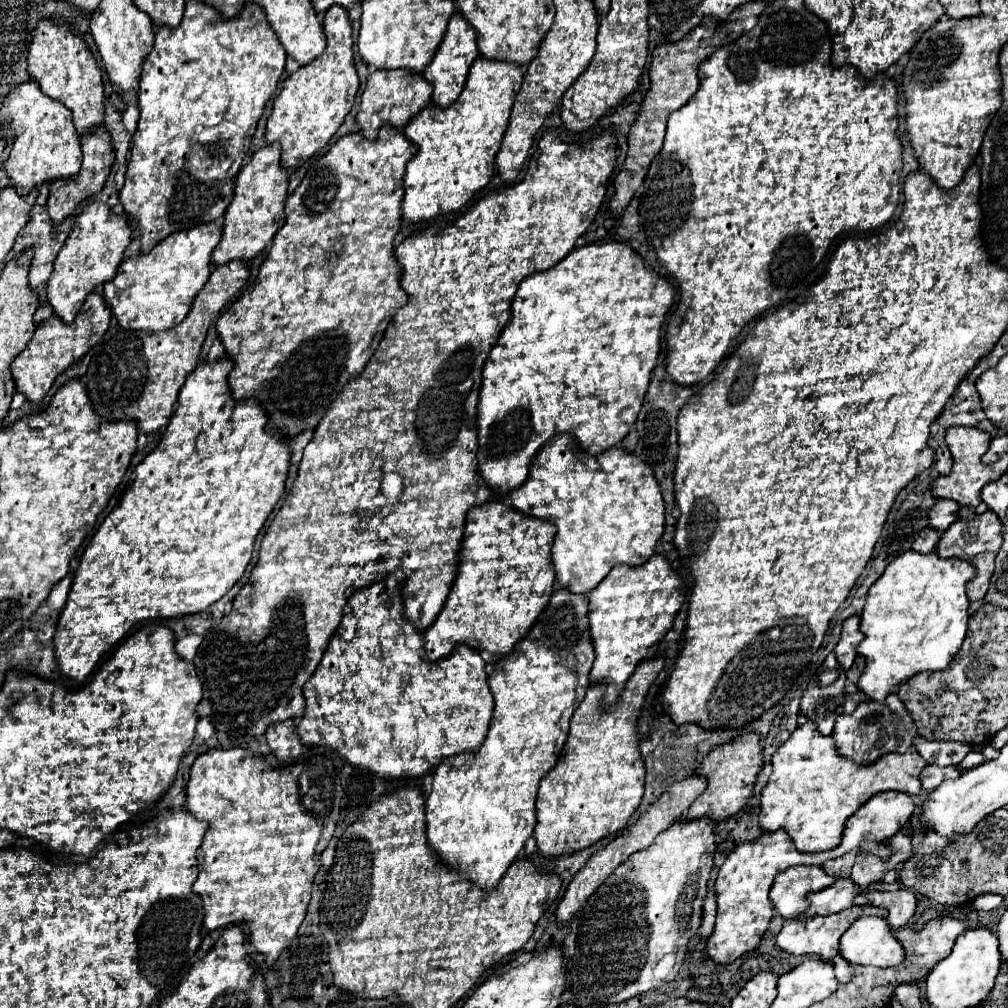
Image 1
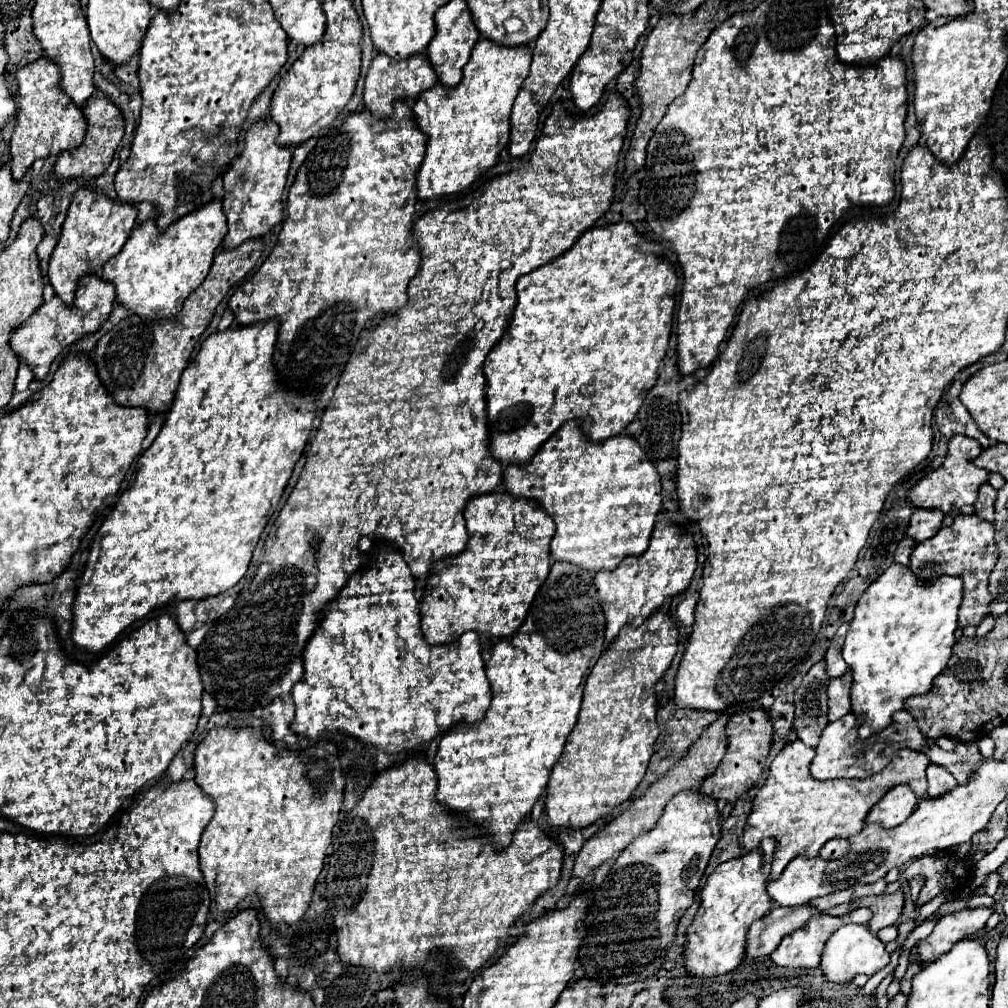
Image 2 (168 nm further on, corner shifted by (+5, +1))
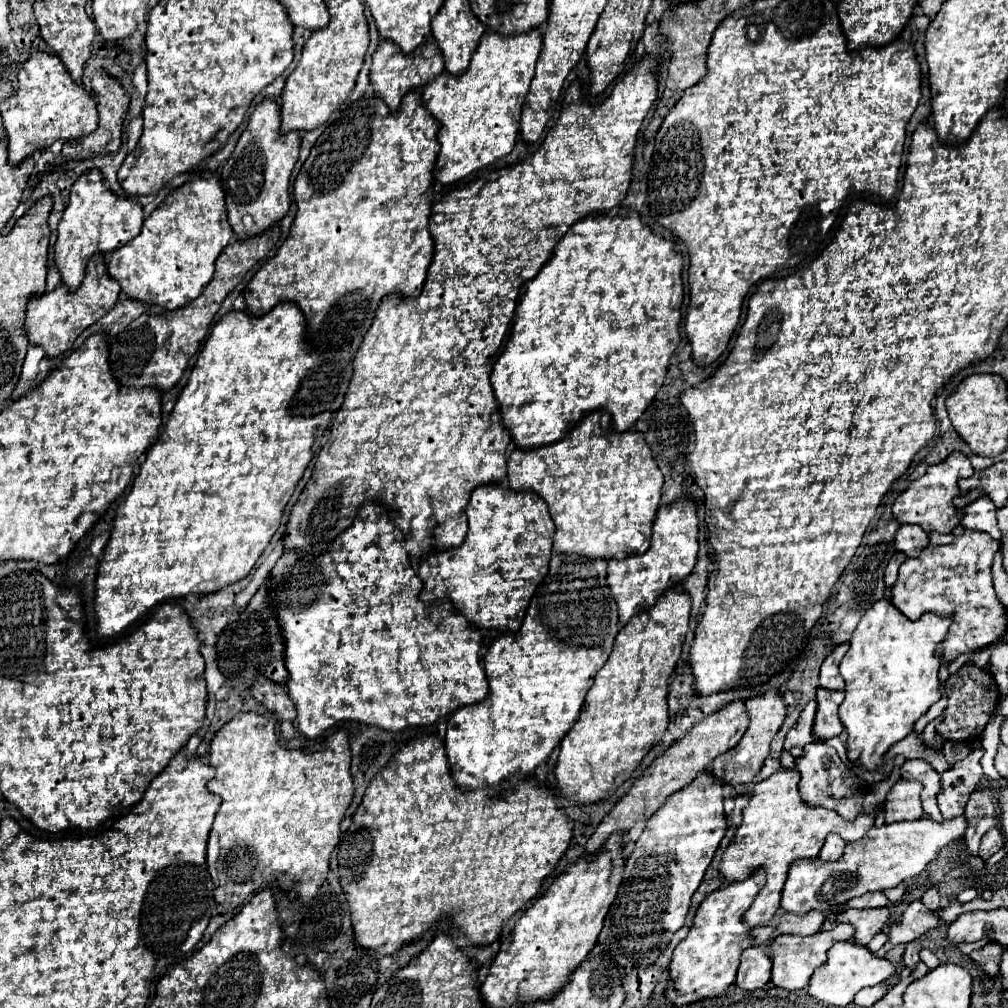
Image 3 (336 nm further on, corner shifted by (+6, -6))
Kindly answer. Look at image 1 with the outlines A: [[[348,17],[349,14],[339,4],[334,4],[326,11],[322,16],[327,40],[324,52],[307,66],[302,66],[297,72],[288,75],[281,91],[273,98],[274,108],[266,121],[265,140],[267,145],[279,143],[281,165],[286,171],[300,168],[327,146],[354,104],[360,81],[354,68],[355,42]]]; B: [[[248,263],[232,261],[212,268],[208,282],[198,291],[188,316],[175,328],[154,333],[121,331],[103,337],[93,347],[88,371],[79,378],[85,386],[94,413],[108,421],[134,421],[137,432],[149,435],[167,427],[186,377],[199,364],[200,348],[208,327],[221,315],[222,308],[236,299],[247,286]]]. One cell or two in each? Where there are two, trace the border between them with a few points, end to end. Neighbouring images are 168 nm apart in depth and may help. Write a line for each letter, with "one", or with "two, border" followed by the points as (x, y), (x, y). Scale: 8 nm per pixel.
A: one
B: one

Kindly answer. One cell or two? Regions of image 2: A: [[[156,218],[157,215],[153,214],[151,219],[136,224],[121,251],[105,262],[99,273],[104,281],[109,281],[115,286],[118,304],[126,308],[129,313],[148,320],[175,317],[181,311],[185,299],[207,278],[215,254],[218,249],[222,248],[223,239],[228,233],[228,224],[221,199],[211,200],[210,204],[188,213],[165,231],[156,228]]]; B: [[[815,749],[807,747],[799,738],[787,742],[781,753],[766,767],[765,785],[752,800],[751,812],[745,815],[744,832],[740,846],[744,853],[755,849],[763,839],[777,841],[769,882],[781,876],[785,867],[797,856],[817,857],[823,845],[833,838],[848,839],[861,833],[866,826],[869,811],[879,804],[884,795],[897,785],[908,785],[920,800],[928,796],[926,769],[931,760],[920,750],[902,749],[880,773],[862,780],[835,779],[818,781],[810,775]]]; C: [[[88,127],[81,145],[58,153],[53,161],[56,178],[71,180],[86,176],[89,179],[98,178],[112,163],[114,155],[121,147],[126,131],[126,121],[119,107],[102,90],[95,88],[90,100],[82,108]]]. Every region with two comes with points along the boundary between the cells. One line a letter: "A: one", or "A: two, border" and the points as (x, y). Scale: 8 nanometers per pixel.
A: one
B: one
C: one

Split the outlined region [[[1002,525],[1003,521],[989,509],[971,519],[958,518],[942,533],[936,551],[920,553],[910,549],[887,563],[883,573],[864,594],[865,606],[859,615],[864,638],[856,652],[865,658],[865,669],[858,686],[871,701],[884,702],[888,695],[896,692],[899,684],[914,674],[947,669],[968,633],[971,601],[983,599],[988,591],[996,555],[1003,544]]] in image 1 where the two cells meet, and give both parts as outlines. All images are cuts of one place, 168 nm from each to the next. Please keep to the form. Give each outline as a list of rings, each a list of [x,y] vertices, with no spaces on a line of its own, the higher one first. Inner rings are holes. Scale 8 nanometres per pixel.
[[[989,509],[984,514],[975,515],[971,519],[958,518],[942,533],[940,542],[936,546],[936,551],[941,558],[962,558],[976,568],[976,575],[968,581],[966,587],[966,593],[971,601],[983,599],[988,591],[990,577],[994,573],[996,555],[1003,544],[1002,525],[1003,521]]]
[[[910,549],[887,563],[883,573],[864,594],[865,606],[859,615],[864,638],[856,652],[865,658],[865,669],[858,686],[871,701],[884,702],[888,695],[896,692],[899,684],[914,674],[947,669],[968,633],[971,600],[966,587],[975,575],[976,568],[972,563],[958,557],[941,558],[937,551],[920,553]]]

